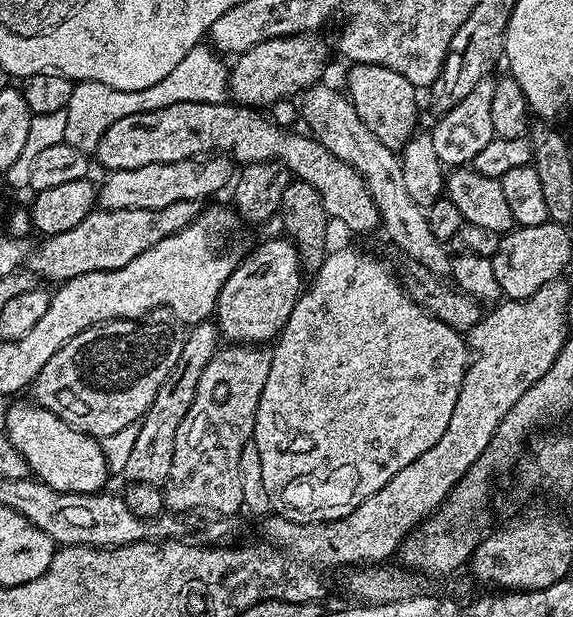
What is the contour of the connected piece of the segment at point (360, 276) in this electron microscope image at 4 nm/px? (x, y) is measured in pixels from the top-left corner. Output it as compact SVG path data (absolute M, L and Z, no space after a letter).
M355 247L333 251L324 254L323 264L314 274L315 281L311 288L309 285L300 294L293 305L293 313L289 313L289 321L285 321L283 330L277 336L274 344L276 347L270 348L269 378L265 380L265 389L261 389L261 401L255 418L253 446L257 453L261 453L261 481L265 481L272 512L280 519L294 523L328 523L353 513L353 509L357 509L361 501L373 497L373 493L377 493L381 485L389 485L393 476L417 461L417 457L421 457L425 449L433 449L433 445L437 445L441 438L441 433L449 429L449 417L453 417L453 405L457 405L457 393L461 393L461 383L465 381L469 362L466 338L445 325L445 321L437 321L437 317L414 303L392 268L390 271L377 256L370 255L367 251L358 251Z

